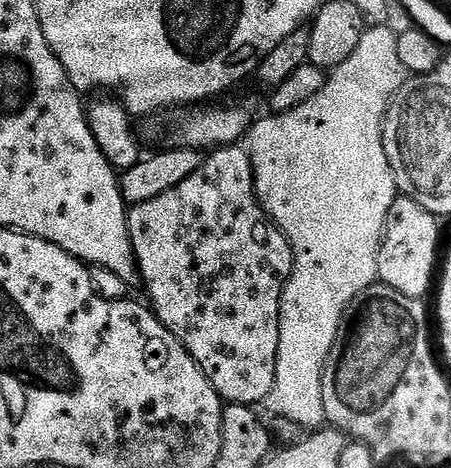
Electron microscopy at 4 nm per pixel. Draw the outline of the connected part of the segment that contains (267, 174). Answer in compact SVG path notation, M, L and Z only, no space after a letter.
M390 25L364 29L361 36L361 44L357 44L353 56L345 60L336 70L330 71L325 88L317 92L310 100L305 100L301 108L293 108L293 112L284 114L271 114L260 120L252 121L250 130L245 135L245 149L251 157L251 167L255 177L255 197L260 206L266 212L267 217L289 240L291 251L295 257L295 263L291 269L291 279L287 287L283 289L283 299L279 309L279 343L277 344L277 372L273 376L273 388L269 392L265 403L279 418L292 422L295 426L304 426L304 431L314 432L327 422L325 416L325 400L323 399L323 373L329 360L329 352L337 340L339 325L344 312L350 308L352 300L361 292L379 282L379 249L383 243L383 229L387 226L389 208L393 208L397 197L393 168L389 164L389 156L385 156L385 144L383 143L383 118L387 115L387 108L391 104L392 97L403 87L409 75L401 64L401 56L397 53L397 40L399 34L391 31Z

